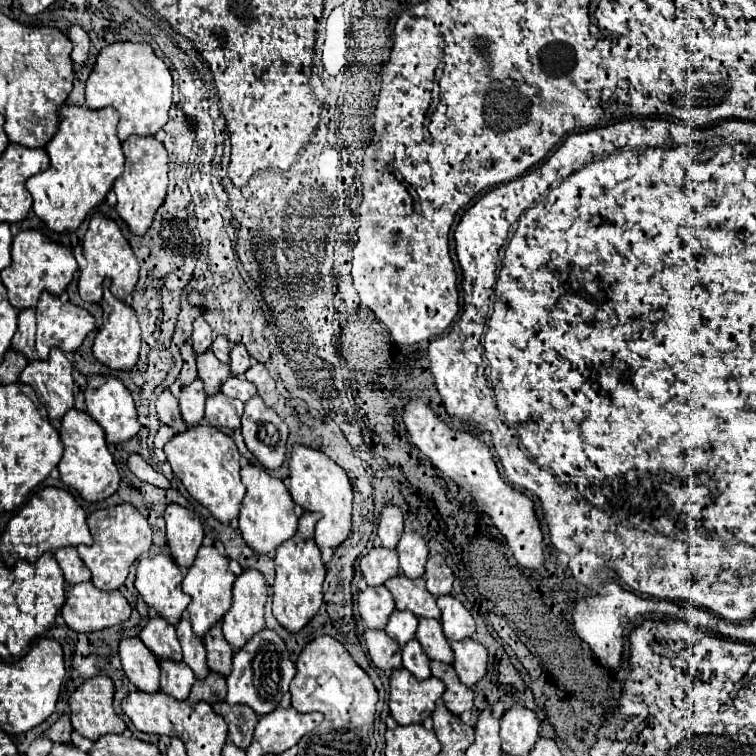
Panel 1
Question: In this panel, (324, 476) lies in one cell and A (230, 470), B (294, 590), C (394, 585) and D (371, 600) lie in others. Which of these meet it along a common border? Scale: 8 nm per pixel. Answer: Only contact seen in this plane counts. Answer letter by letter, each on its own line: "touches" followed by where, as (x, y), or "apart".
A: apart
B: touches (315, 527)
C: apart
D: apart

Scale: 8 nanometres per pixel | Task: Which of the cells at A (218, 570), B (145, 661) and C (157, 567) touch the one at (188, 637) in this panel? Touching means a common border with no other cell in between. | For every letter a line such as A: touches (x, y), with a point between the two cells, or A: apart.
A: touches (191, 627)
B: apart
C: touches (179, 618)

